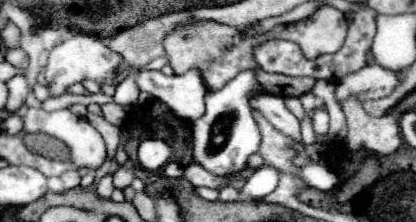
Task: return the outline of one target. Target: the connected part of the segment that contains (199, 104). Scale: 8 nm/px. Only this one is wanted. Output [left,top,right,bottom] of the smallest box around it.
[137,70,206,120]

